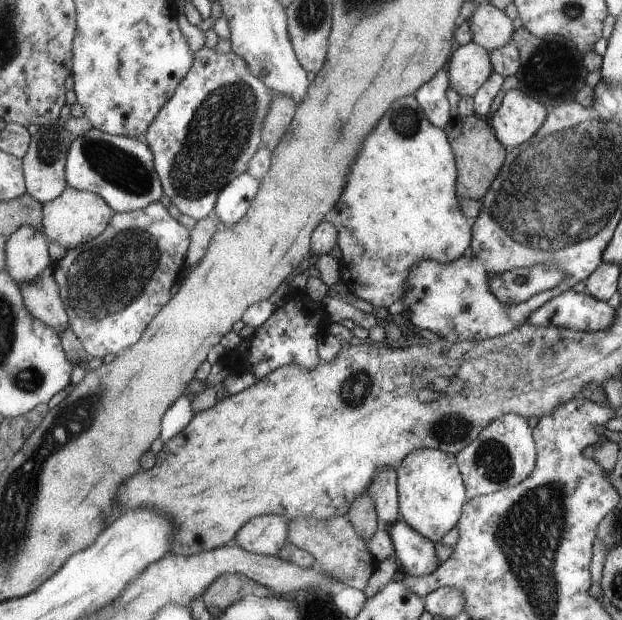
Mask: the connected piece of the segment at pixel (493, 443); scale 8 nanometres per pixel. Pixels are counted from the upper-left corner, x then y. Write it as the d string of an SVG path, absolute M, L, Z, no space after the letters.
M513 412L498 417L481 435L456 454L469 498L520 484L536 468L537 455L537 442L531 437L531 427L527 419Z

